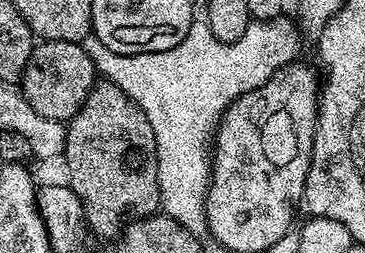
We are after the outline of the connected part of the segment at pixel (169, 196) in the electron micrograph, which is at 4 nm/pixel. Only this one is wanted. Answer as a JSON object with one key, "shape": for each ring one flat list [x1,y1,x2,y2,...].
{"shape":[[287,16,270,18,264,22,253,20,245,28,245,36,241,36,241,40,222,42,213,36,213,28,209,28,206,20,196,20,181,44,165,52,148,54,113,52,113,48,105,48,105,44,101,44,93,32,83,39,81,45,93,60,96,71,106,81,117,84,117,88,121,88,121,92,125,92,125,96,129,96,129,100,133,100,133,104,145,112,145,120,149,120,149,128,153,128,153,136,157,140,157,180,162,213,189,228,189,232,200,236,208,233,207,185,211,183,213,135,220,118,241,95,261,88,261,84,269,81,281,67,290,65,300,57,301,30,298,25,295,26]]}

